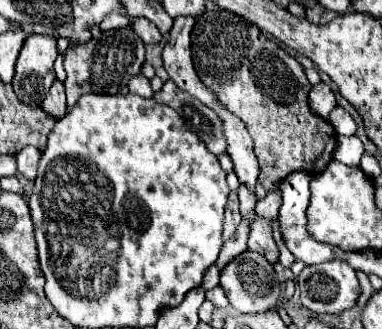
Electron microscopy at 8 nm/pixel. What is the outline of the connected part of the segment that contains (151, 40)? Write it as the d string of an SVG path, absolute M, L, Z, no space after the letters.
M140 16L140 20L136 20L136 24L134 24L134 20L132 20L132 28L134 28L134 32L136 32L146 44L156 44L156 42L162 40L162 34L158 32L158 28L156 28L150 20L144 20L142 16Z

